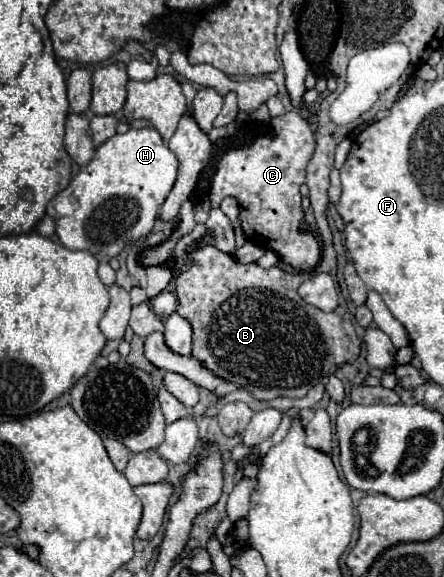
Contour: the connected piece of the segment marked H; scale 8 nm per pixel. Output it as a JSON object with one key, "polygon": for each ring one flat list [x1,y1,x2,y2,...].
{"polygon":[[154,128,114,134,96,148,94,158,78,170,70,186,48,204,46,212,56,222,60,244,70,250,88,250,98,262,118,256,126,244,152,230,176,174,178,158]]}

